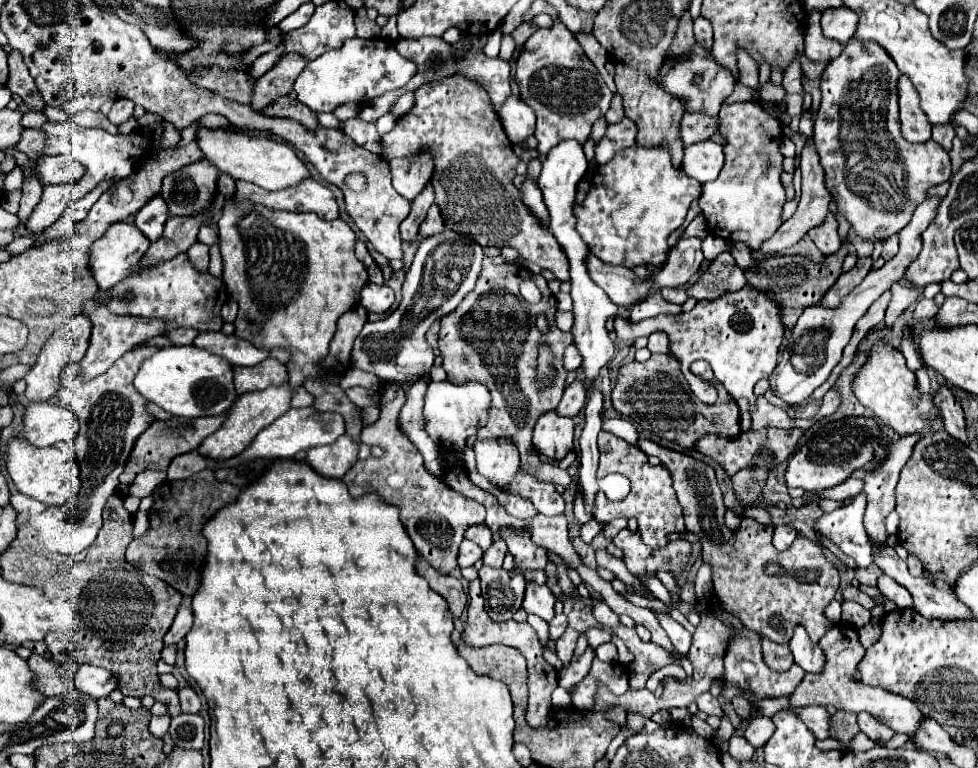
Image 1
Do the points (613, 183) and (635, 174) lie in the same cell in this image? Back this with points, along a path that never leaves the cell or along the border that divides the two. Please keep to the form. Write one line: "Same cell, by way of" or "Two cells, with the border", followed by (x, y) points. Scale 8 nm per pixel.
Same cell, by way of (624, 183)

